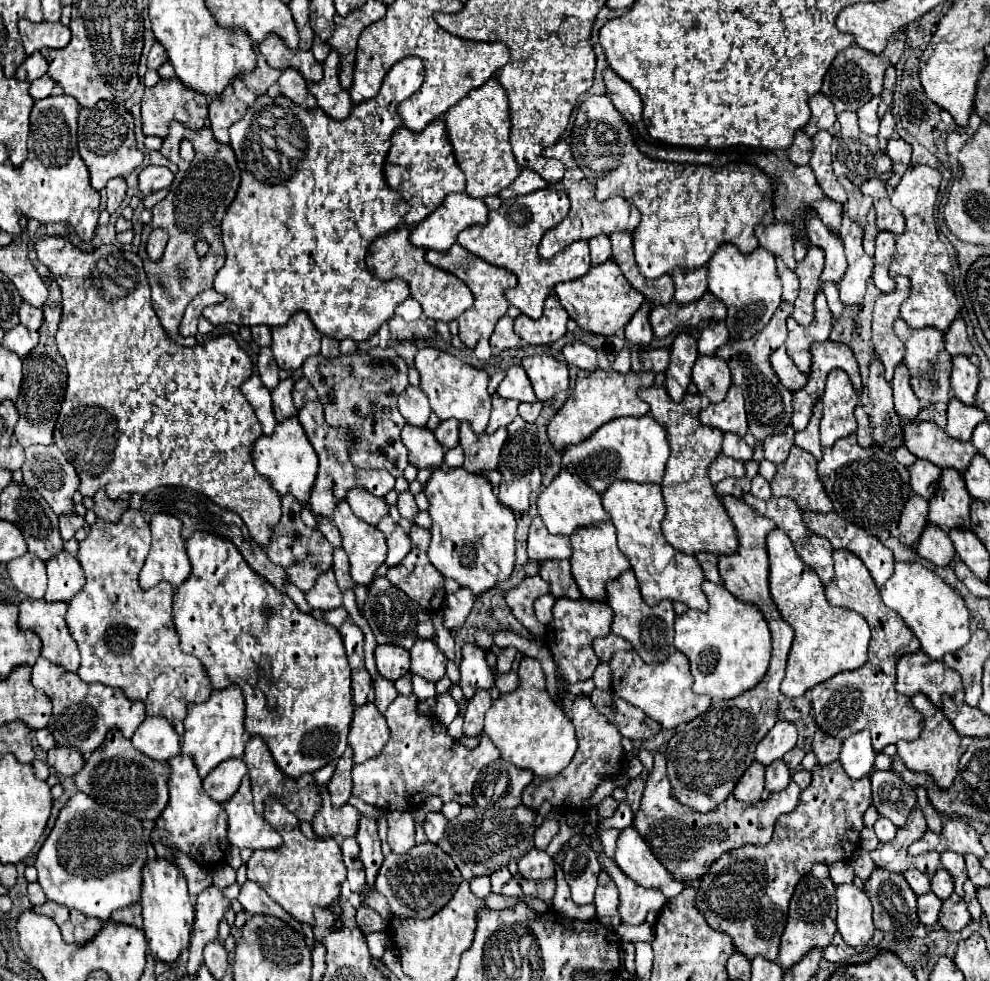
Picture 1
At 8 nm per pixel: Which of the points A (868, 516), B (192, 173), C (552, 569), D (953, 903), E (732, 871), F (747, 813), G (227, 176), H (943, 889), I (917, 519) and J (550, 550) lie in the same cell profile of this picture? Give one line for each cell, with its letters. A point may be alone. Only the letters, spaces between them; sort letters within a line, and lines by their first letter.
A
B G
C
D
E
F
H
I
J

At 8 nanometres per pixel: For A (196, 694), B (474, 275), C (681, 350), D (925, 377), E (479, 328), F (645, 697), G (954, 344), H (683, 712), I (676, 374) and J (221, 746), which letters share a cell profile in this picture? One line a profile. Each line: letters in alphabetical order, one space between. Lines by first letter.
A
B E
C I
D
F H
G
J

